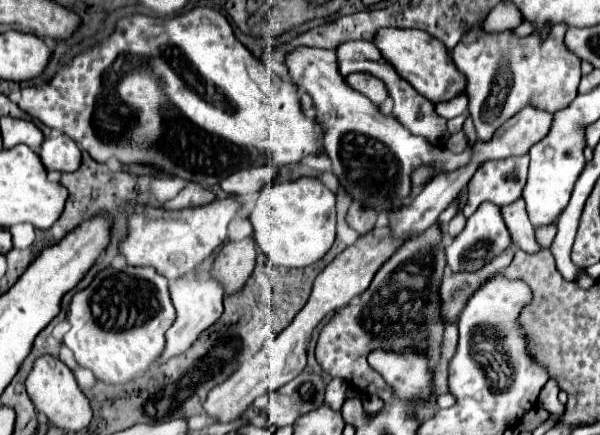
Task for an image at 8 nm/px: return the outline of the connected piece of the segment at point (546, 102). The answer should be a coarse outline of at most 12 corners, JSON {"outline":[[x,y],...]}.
{"outline":[[566,25],[518,39],[474,27],[452,49],[478,141],[528,103],[578,95]]}

